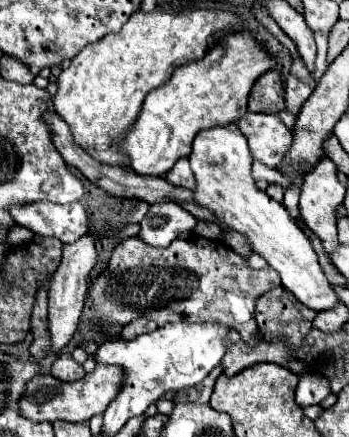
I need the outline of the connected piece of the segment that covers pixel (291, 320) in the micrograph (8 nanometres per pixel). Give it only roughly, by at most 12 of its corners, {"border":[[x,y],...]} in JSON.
{"border":[[283,287],[255,307],[263,337],[301,343],[317,311]]}

